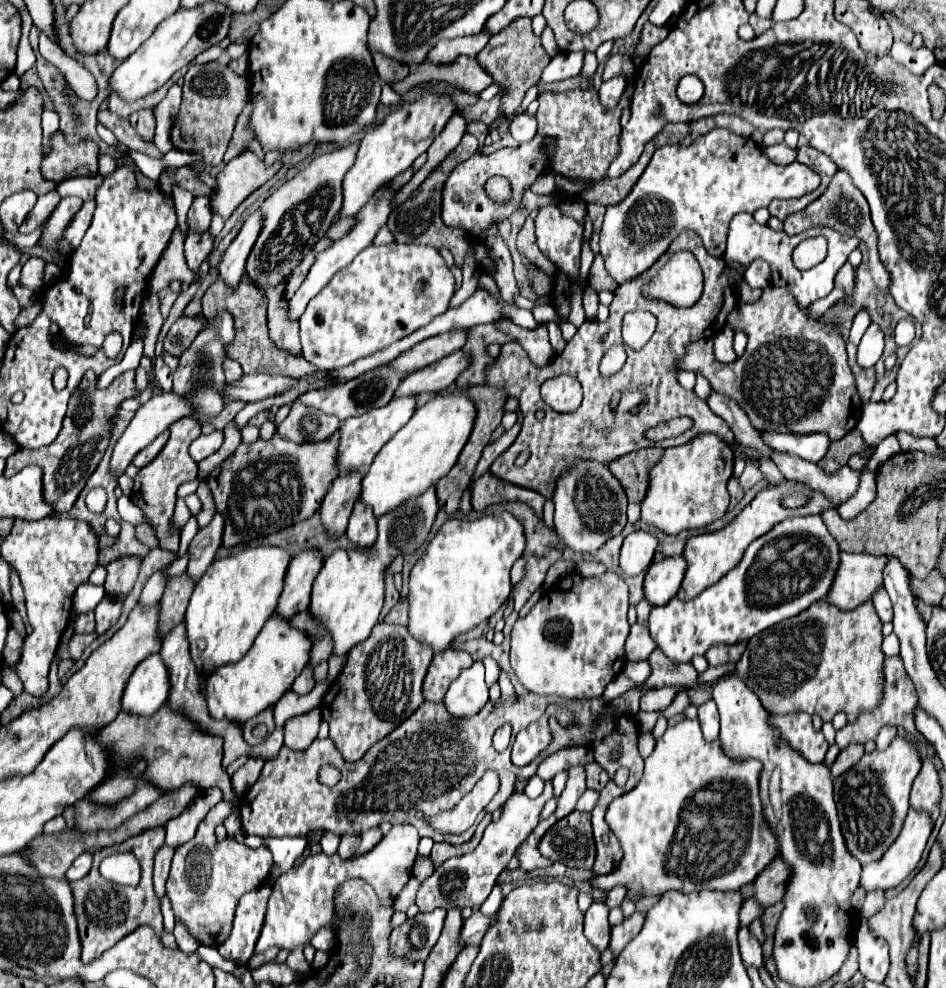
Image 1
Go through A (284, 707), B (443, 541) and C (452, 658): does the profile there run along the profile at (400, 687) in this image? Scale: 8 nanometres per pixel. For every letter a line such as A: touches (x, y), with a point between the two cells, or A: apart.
A: touches (324, 695)
B: touches (419, 640)
C: touches (424, 677)

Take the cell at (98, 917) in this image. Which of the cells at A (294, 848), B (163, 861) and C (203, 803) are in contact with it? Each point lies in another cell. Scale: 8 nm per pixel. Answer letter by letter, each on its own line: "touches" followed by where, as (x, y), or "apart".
A: apart
B: touches (152, 872)
C: touches (165, 835)

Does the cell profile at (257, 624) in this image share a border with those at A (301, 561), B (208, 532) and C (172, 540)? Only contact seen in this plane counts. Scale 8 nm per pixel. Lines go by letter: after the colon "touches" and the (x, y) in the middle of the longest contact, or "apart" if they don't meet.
A: touches (283, 583)
B: touches (207, 568)
C: apart

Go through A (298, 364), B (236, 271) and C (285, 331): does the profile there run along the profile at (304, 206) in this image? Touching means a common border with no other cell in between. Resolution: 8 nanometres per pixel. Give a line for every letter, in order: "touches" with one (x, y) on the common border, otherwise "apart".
A: touches (253, 284)
B: touches (255, 240)
C: touches (274, 285)

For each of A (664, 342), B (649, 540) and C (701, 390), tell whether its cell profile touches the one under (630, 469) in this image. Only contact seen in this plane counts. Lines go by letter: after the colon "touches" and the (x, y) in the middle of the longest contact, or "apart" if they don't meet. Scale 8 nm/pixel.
A: touches (639, 448)
B: apart
C: apart

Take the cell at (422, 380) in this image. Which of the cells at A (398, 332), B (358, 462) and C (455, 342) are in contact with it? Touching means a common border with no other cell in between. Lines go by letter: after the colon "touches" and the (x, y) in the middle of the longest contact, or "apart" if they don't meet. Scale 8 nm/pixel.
A: apart
B: touches (407, 394)
C: touches (437, 360)

